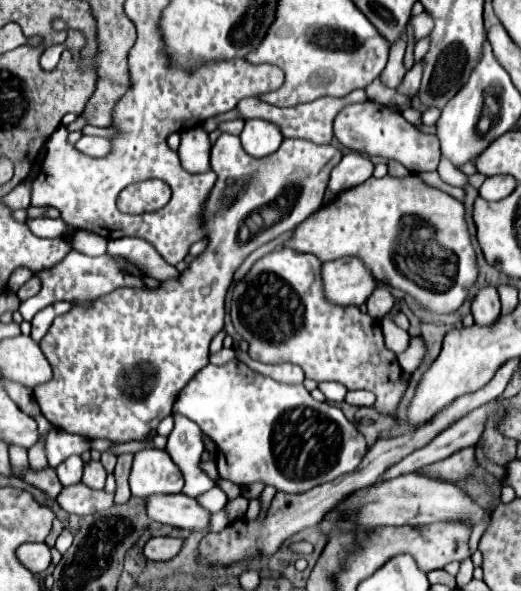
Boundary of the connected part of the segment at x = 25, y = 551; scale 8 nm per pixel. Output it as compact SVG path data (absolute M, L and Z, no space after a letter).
M24 543L18 547L16 551L20 563L30 569L34 575L42 573L48 569L52 555L50 555L50 547L46 543Z

